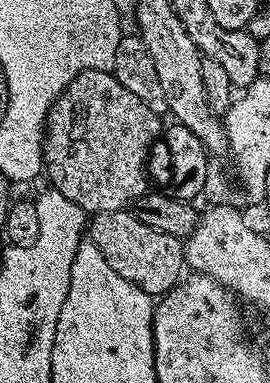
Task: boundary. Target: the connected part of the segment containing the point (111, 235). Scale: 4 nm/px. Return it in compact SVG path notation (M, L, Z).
M131 210L95 212L90 219L90 238L106 265L110 265L118 277L140 286L150 296L166 294L185 274L183 242L170 233L159 232L138 221Z

